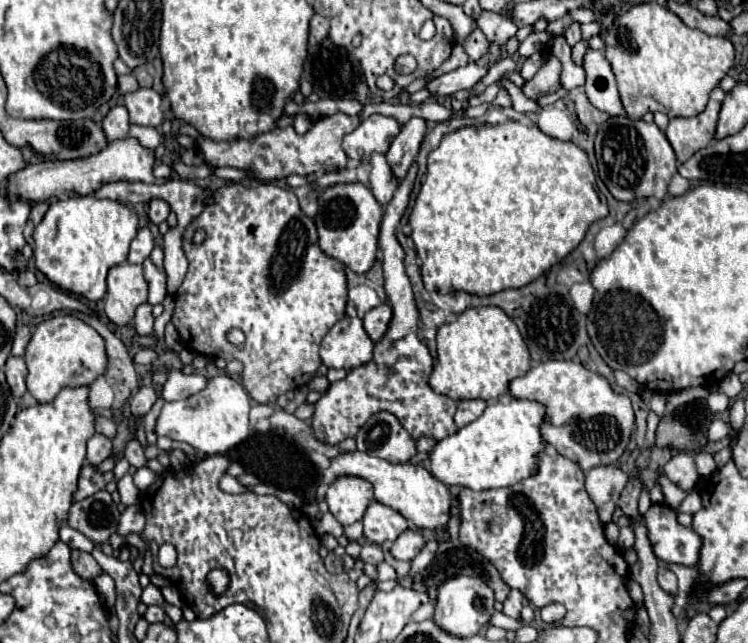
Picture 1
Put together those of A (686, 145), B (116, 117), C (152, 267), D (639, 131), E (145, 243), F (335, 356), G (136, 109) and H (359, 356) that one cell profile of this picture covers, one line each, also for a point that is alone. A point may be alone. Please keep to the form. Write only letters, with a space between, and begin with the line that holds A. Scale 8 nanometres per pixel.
A
B
C
D
E
F H
G

